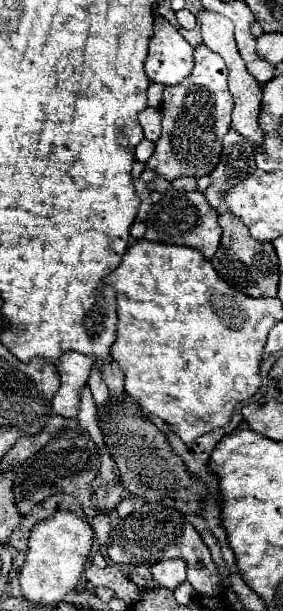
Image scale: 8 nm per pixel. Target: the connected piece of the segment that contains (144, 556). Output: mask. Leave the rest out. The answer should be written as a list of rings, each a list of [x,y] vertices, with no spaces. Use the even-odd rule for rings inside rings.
[[[143,504],[127,518],[121,518],[111,534],[111,544],[107,546],[107,558],[115,564],[133,566],[153,566],[155,558],[183,558],[187,562],[187,580],[198,595],[219,594],[225,588],[219,586],[219,576],[211,560],[209,548],[191,526],[191,522],[177,510],[167,506]]]

